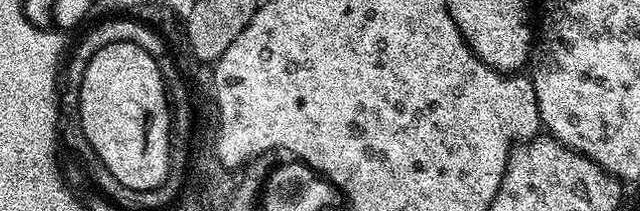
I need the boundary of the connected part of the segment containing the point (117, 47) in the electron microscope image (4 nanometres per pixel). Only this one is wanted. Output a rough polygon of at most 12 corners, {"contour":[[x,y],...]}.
{"contour":[[102,46],[82,78],[80,124],[119,187],[171,168],[160,60]]}

